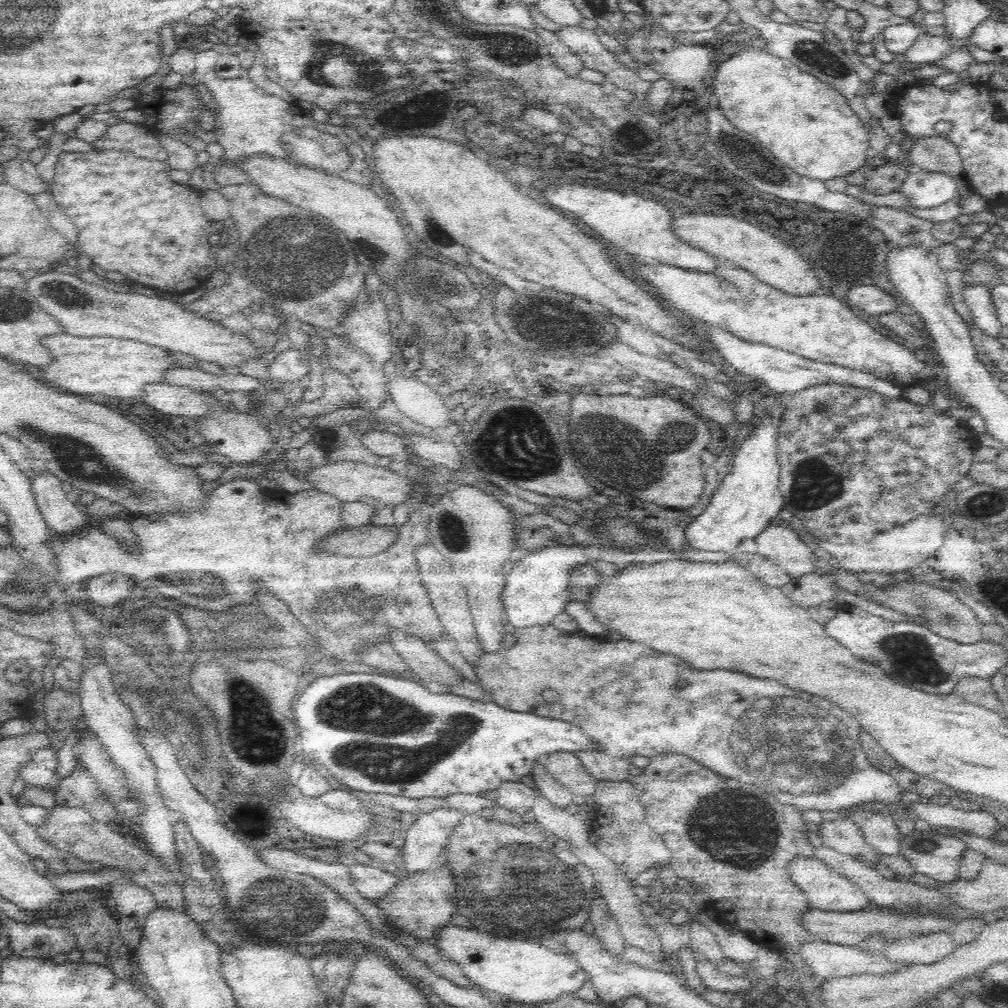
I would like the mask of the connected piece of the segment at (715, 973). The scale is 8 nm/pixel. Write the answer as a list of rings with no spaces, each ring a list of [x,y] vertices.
[[[700,958],[696,962],[695,971],[702,978],[707,989],[713,991],[734,993],[752,988],[752,983],[744,975],[739,977],[730,976],[717,969],[717,966],[710,961]]]

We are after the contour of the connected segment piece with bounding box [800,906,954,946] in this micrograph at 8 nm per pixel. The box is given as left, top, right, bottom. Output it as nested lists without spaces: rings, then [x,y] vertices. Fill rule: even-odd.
[[[808,906],[804,914],[800,916],[800,925],[810,933],[813,939],[820,939],[834,944],[844,944],[853,946],[862,942],[864,936],[875,934],[885,936],[885,938],[896,938],[896,936],[916,936],[916,934],[926,934],[926,932],[940,932],[940,930],[951,930],[954,924],[952,919],[938,919],[930,915],[929,917],[914,917],[914,915],[898,915],[898,913],[884,913],[880,909],[862,909],[854,912],[834,912],[832,910],[820,910]]]

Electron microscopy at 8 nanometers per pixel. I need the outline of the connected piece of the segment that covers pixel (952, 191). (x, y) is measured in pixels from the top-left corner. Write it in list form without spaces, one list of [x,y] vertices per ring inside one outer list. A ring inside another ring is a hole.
[[[910,171],[898,189],[916,208],[936,208],[955,200],[957,183],[942,172]]]

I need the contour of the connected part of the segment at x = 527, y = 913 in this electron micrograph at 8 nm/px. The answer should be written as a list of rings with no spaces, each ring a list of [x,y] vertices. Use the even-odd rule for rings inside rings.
[[[478,812],[464,813],[452,828],[442,852],[446,854],[442,865],[452,871],[456,886],[456,911],[450,916],[449,924],[478,932],[496,932],[504,938],[536,942],[536,936],[549,938],[556,931],[580,930],[587,923],[588,908],[599,892],[593,872],[571,851],[570,845],[535,819],[515,826]]]

